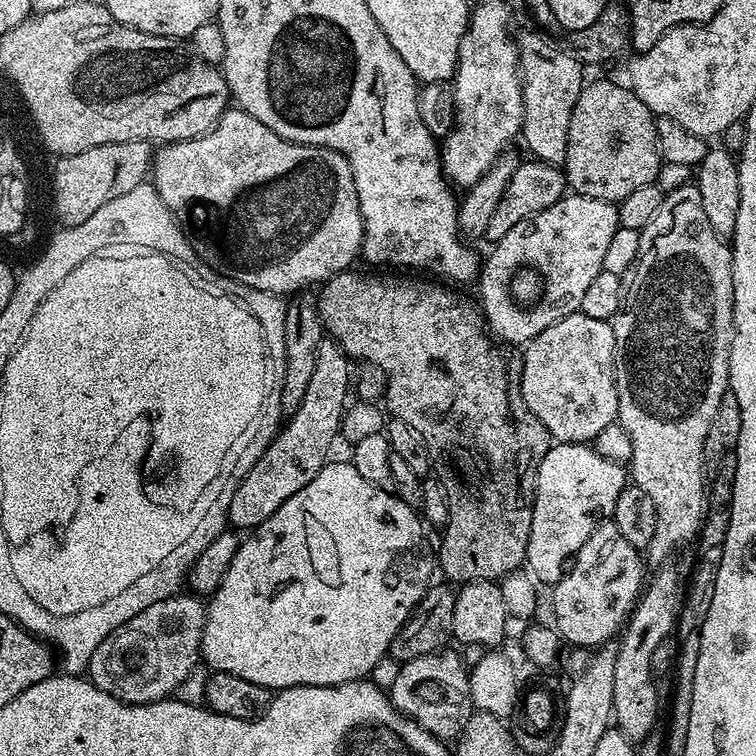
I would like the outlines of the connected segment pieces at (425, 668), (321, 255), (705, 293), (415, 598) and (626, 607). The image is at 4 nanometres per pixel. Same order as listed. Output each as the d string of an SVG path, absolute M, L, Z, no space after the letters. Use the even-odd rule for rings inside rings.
M441 650L424 654L422 658L405 660L398 670L398 678L394 678L394 686L390 690L392 705L404 715L417 720L430 734L439 740L456 742L466 727L467 720L473 714L472 699L470 698L470 668L465 664L461 653L454 650ZM423 684L433 684L441 688L440 700L423 700L420 697L420 687Z
M229 106L221 114L219 122L213 126L204 136L193 140L177 140L174 144L163 145L155 153L150 169L150 180L156 193L162 198L162 202L173 214L184 212L183 219L188 219L187 227L190 229L192 248L196 251L201 261L205 260L216 272L221 272L221 277L236 280L240 284L250 286L254 290L273 292L281 298L289 294L299 293L307 289L308 284L323 285L325 280L337 276L340 272L347 272L352 264L361 255L360 247L364 241L364 223L362 222L362 210L358 206L358 190L354 186L354 174L342 154L338 154L329 148L318 148L314 144L295 144L262 126L258 118L246 114L238 106Z
M689 182L678 186L674 191L665 195L662 206L658 206L658 214L654 214L654 218L650 218L650 222L645 228L640 229L640 245L638 246L638 256L635 262L630 266L630 270L625 272L623 277L624 285L622 286L622 298L620 299L620 309L612 317L610 323L614 330L614 338L616 339L616 354L618 357L618 367L616 370L616 389L618 390L618 423L626 430L626 434L630 434L630 442L632 443L632 459L630 461L630 476L638 486L642 486L642 490L646 490L646 494L650 494L650 499L654 502L654 506L658 510L658 526L654 529L654 538L650 538L650 546L646 550L646 560L649 565L660 566L675 554L676 548L683 546L687 540L692 540L700 532L700 527L704 524L704 484L706 485L706 477L704 475L704 443L708 437L710 426L714 422L714 414L718 414L718 406L722 402L722 398L730 391L728 387L728 371L730 370L730 350L732 349L732 319L734 318L734 286L732 285L732 249L727 243L715 232L710 221L706 218L705 211L702 210L702 201L699 190L696 189L695 183Z
M347 459L335 460L325 464L307 486L302 486L298 494L286 498L286 502L282 502L282 506L278 506L278 510L274 510L274 514L270 514L266 522L251 529L241 539L238 554L234 554L234 562L230 562L230 570L226 570L222 582L206 604L200 655L209 669L238 674L238 678L246 678L246 682L258 682L258 686L273 690L294 686L333 688L339 684L371 677L374 666L382 657L388 655L390 642L416 609L416 603L427 594L434 580L434 564L433 561L432 564L428 561L428 552L424 549L425 525L417 509L406 506L406 502L397 498L395 492L374 486L374 482L366 482L366 478L362 478L362 474L358 474L358 470L354 470L354 466Z
M611 522L600 523L551 589L556 632L565 641L568 639L569 645L589 650L609 643L627 624L632 609L636 607L646 584L644 568L646 564L641 553L622 538L618 526Z

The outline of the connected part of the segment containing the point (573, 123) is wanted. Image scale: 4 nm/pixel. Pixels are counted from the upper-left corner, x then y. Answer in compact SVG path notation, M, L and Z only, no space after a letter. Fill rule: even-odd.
M612 80L585 83L584 89L578 94L578 102L574 102L574 114L570 114L568 127L566 158L562 167L567 187L575 195L619 202L626 198L626 194L634 194L638 186L657 183L662 161L656 146L656 117L632 93L631 87L621 84L615 84Z

